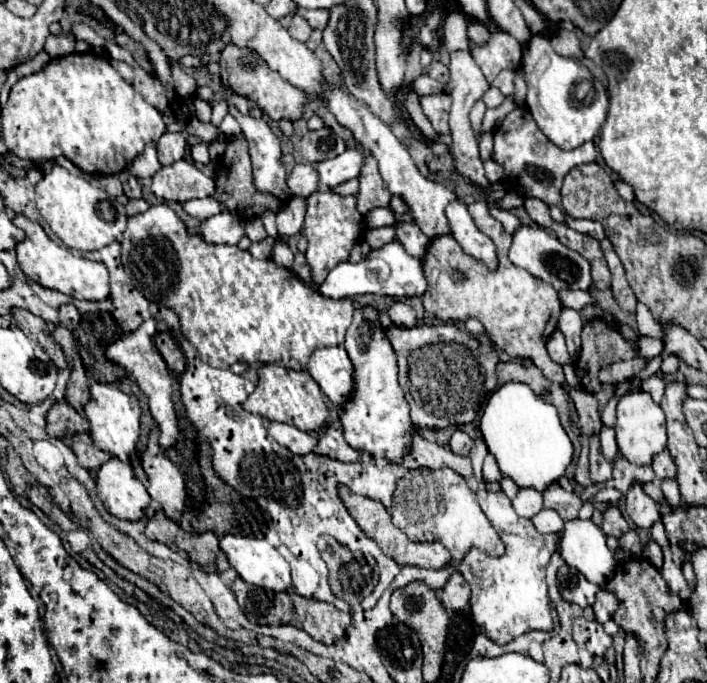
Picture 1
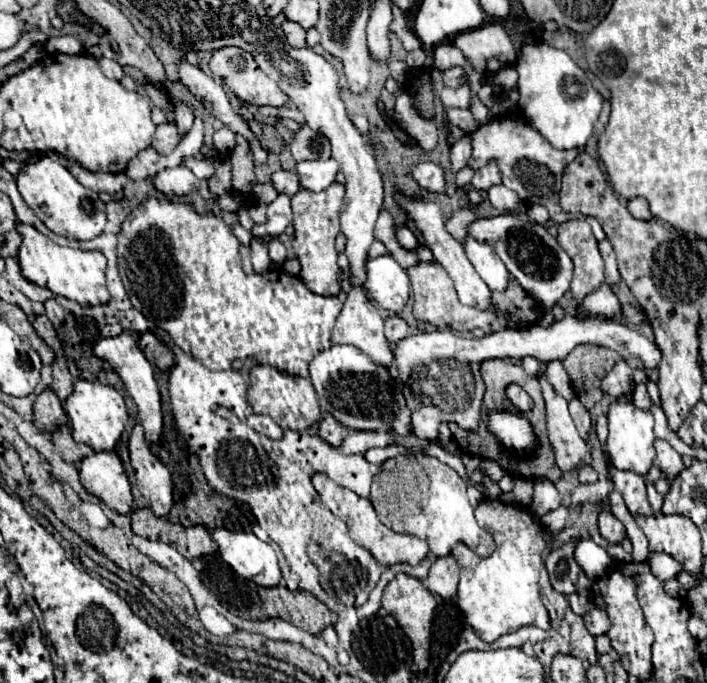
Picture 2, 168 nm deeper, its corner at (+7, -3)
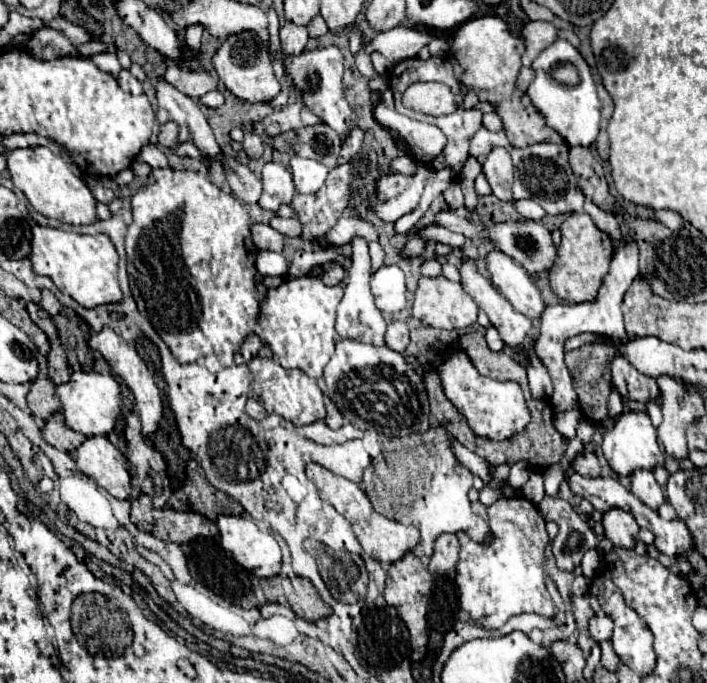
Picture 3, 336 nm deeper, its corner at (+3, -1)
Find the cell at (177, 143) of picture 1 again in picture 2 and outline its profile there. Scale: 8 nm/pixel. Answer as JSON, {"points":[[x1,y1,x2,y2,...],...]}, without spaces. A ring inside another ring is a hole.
{"points":[[175,124,157,126,157,130,153,134,153,148,159,154,171,154,177,144,179,144,179,134,177,134]]}

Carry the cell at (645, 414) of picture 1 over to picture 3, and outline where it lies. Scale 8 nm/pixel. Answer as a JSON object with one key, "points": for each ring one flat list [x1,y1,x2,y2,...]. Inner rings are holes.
{"points":[[633,410,623,412,615,420,613,428,609,428,605,432,601,448,603,448,605,460,619,476,629,476,635,468,653,470,657,466,657,460,661,458,661,448,657,444,657,430,645,412,633,412]]}

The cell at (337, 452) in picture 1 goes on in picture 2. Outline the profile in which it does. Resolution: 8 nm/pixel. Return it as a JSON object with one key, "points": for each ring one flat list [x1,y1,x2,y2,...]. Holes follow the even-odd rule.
{"points":[[327,414,319,422,319,436,325,442,329,442,331,446,337,446,337,444,343,442,343,428,341,428,341,424,331,414]]}

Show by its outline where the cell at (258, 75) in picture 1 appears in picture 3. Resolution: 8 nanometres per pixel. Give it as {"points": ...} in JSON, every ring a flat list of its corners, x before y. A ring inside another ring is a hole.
{"points":[[243,32,243,34,229,36,221,44,217,54,213,56,213,66,219,74,219,78,223,80,223,84,227,86,227,90,233,92,243,102,253,102,253,104,255,102,269,102,281,92,281,84,275,78,269,52,255,34]]}

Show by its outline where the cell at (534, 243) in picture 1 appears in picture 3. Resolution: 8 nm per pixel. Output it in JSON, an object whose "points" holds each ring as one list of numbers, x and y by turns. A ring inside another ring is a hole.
{"points":[[443,210,443,212,439,212,435,216,435,224,445,226,445,228,449,228,453,232,459,232,459,234,463,234,467,238,473,238,473,240,491,240,493,246,499,252,511,256,511,260,517,266,521,266,533,278,541,278,541,274,549,274,555,268,557,258,559,258,559,246,553,242,551,232,539,220,521,218,521,220,509,220,509,222,485,226,485,224,475,224,475,222,471,222,467,218,461,218,451,210]]}

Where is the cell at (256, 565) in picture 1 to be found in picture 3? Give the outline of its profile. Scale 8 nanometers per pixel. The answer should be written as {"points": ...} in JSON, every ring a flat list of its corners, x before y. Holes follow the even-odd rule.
{"points":[[221,516,217,518,221,546,245,570,259,578,271,578,281,572,281,548,269,532,261,532,251,520]]}

